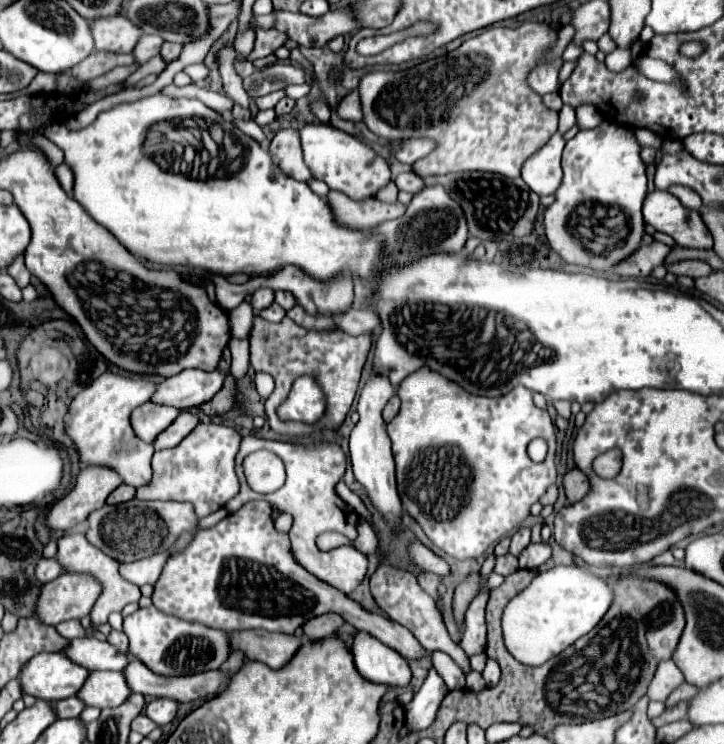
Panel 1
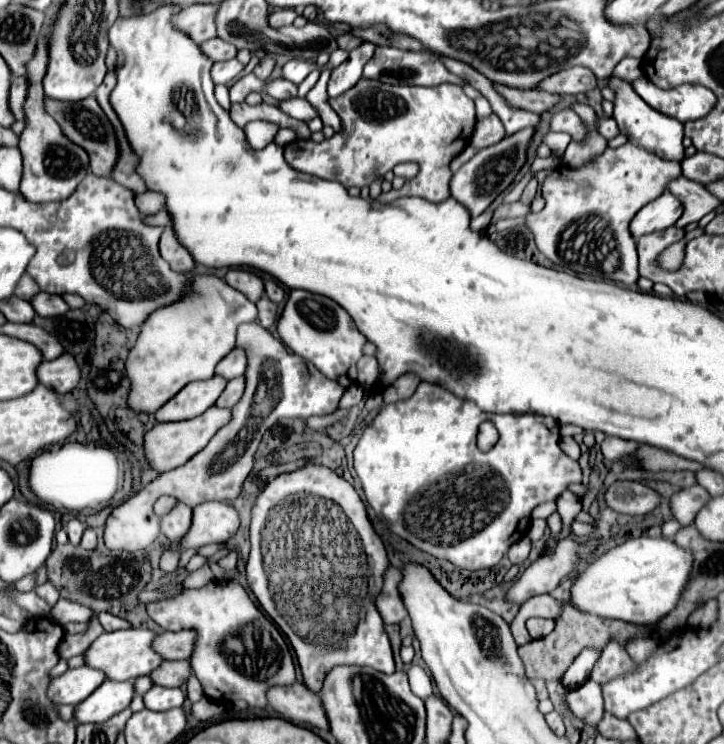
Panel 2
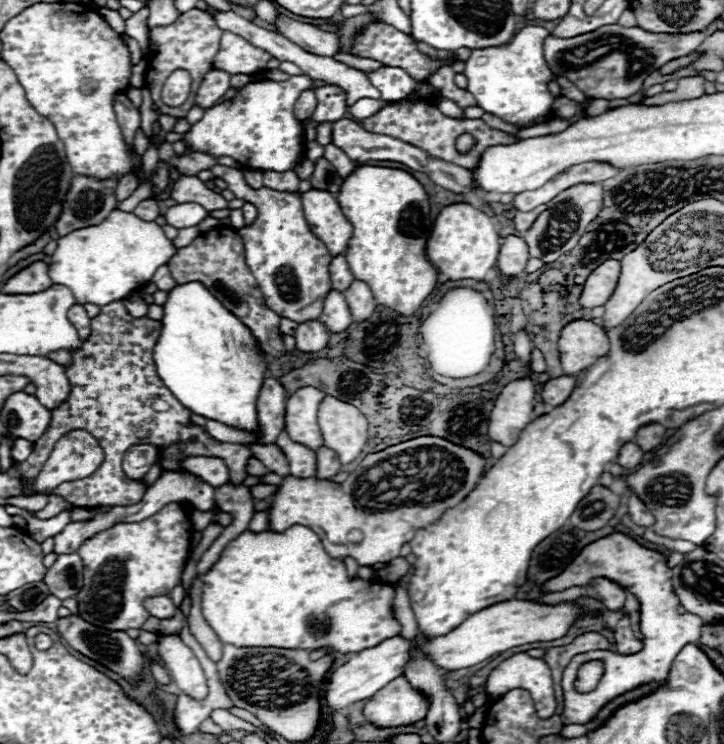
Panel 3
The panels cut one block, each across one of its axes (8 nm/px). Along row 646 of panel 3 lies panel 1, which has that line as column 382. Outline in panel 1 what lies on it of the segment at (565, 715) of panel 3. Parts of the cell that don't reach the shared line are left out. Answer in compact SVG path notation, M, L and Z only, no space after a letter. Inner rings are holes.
M358 632L354 638L352 654L358 672L370 682L380 682L388 686L408 686L412 680L412 670L408 662L396 650L382 644L372 634Z

